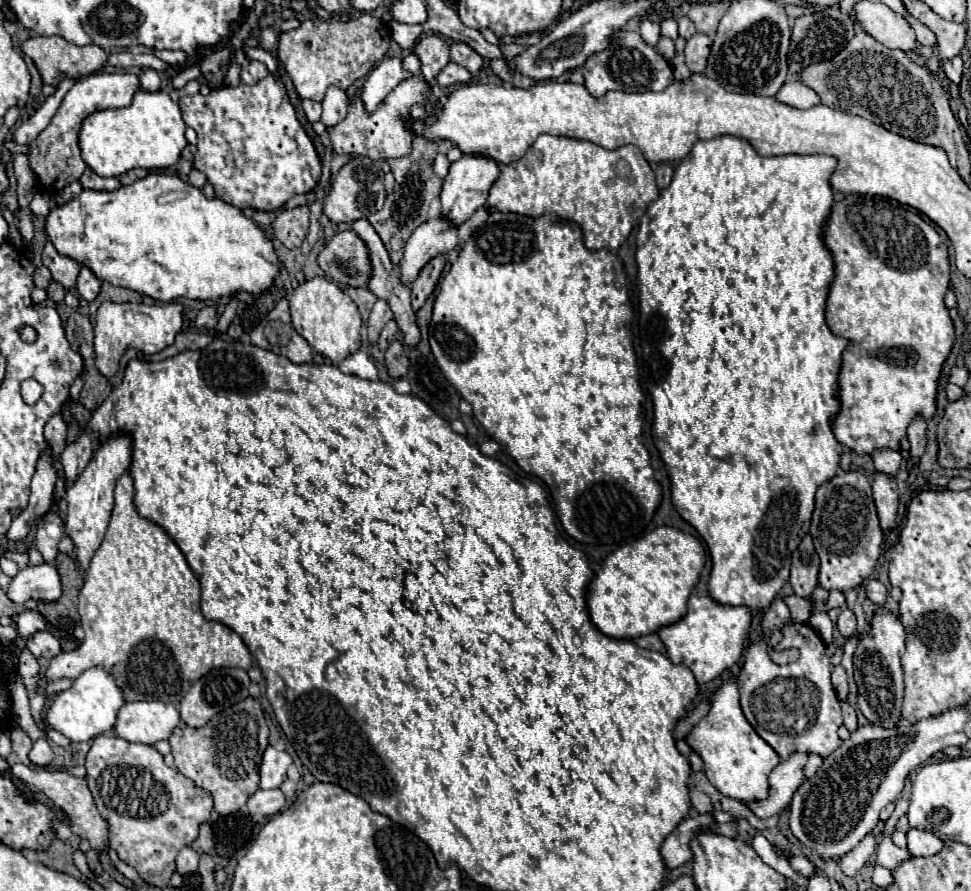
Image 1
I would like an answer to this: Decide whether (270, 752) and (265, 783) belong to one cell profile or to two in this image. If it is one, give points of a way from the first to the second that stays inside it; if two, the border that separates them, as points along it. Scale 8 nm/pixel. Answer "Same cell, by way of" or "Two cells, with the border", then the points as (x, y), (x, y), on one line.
Same cell, by way of (266, 768)

